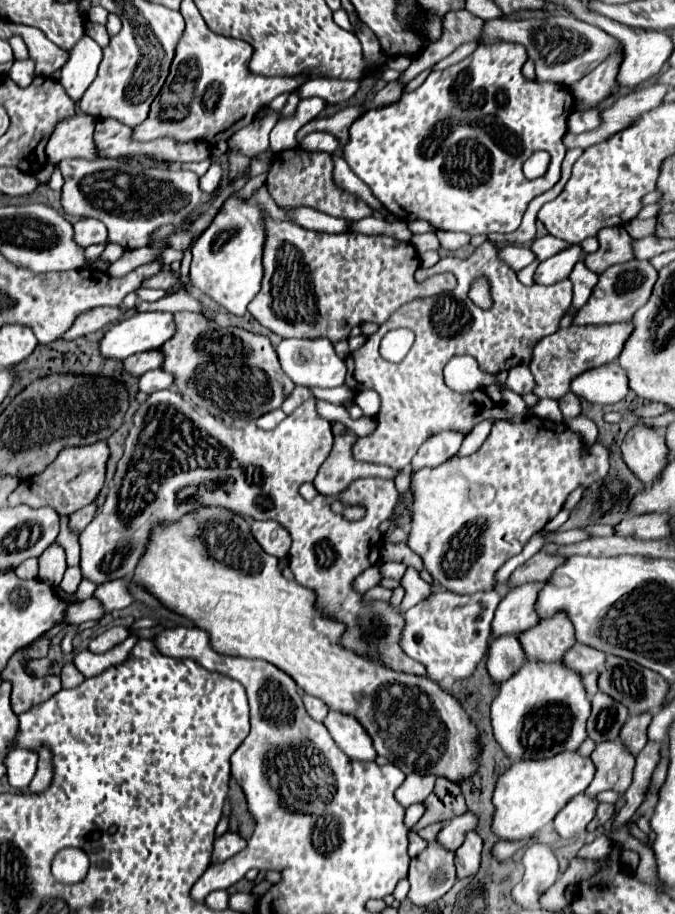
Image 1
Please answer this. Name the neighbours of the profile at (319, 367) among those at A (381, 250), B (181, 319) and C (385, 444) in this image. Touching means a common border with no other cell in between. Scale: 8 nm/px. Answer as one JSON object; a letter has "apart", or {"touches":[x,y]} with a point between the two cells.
{"A":{"touches":[311,338]},"B":{"touches":[283,369]},"C":{"touches":[345,371]}}

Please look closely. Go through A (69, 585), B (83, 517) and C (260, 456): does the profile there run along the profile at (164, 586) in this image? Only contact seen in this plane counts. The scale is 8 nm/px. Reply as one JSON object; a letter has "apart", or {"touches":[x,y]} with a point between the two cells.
{"A":"apart","B":"apart","C":{"touches":[343,633]}}

